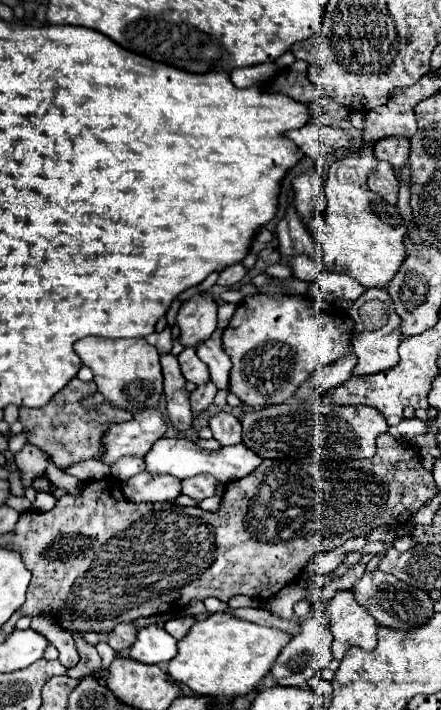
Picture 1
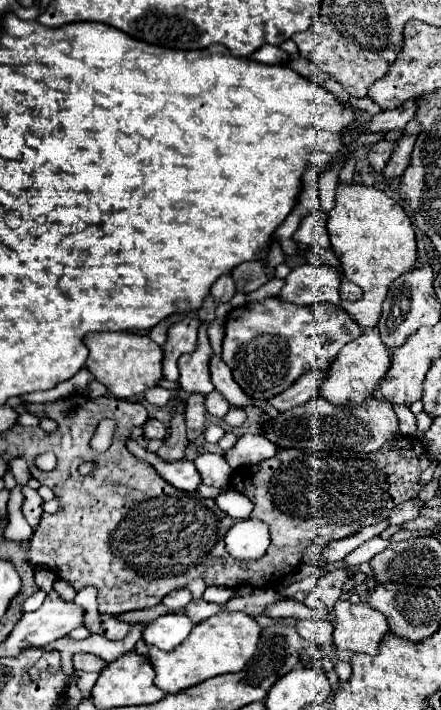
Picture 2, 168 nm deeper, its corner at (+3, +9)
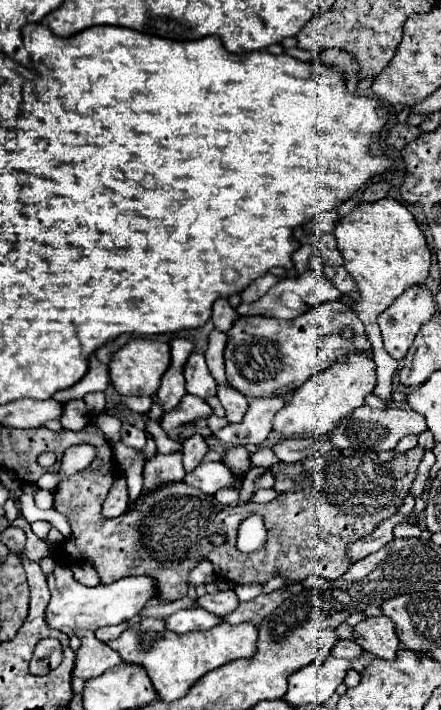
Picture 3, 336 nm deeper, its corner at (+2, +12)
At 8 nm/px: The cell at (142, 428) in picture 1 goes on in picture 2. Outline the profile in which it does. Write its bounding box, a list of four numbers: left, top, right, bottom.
[143,419,167,439]

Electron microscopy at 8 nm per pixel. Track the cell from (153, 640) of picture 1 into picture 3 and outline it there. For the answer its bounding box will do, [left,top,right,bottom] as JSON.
[166,608,222,634]

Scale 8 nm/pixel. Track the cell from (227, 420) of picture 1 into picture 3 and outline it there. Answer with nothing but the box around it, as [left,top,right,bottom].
[226,446,248,476]

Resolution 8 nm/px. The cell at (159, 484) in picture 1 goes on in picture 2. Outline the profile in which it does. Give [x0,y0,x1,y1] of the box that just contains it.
[125,437,201,491]

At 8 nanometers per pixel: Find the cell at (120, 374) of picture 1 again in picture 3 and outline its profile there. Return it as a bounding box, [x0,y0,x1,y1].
[108,338,170,396]

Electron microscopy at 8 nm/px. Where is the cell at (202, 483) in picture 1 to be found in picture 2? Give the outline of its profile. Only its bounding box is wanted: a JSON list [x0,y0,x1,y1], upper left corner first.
[195,453,233,487]

